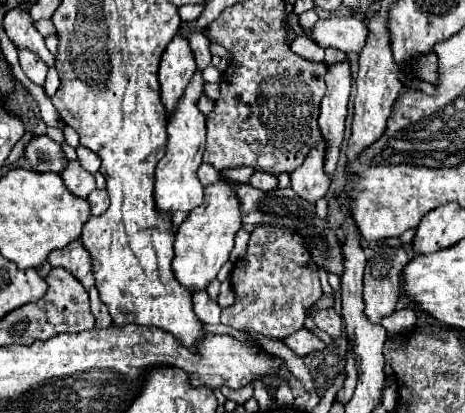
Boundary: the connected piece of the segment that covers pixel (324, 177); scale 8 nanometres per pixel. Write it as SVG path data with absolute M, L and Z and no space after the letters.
M321 139L311 149L303 165L291 173L291 189L301 199L311 201L311 203L325 197L331 185L331 177L325 173L325 149L327 149L327 143L325 139Z

